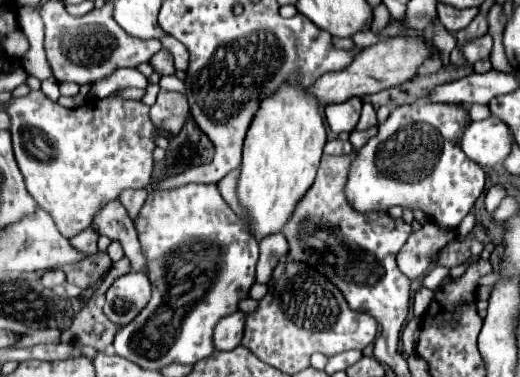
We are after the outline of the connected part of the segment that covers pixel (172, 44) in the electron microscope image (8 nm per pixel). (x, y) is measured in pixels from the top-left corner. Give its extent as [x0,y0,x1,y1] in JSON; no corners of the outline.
[162,37,188,71]

